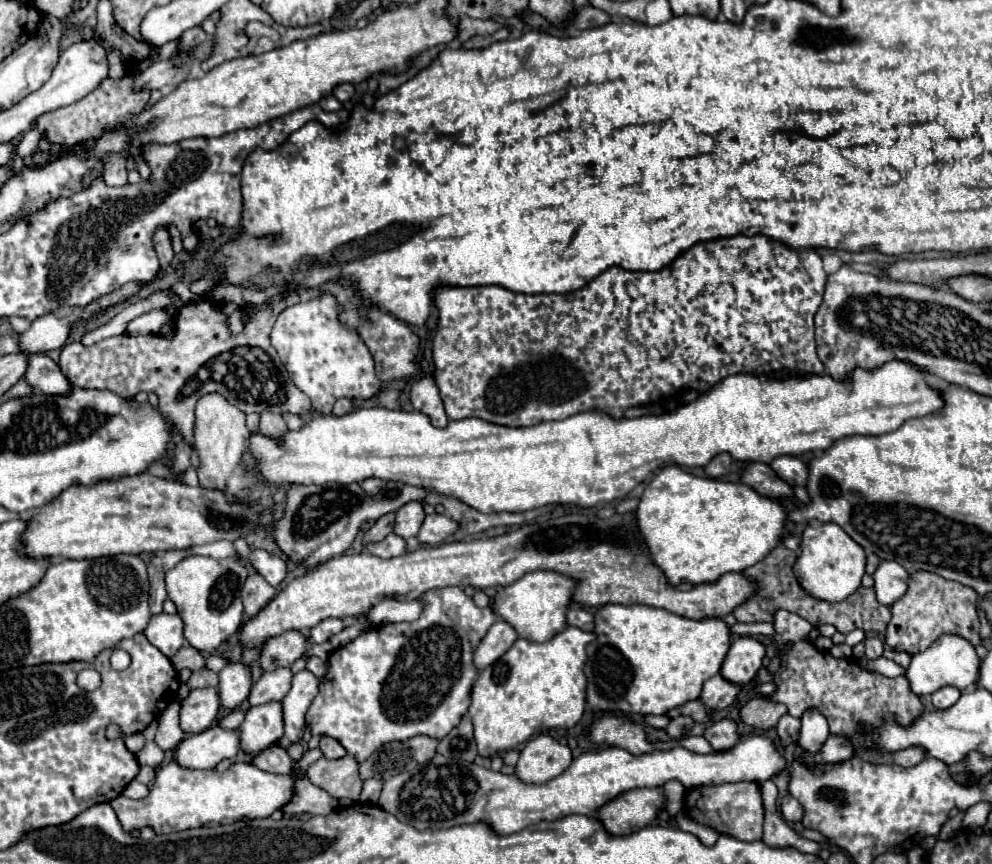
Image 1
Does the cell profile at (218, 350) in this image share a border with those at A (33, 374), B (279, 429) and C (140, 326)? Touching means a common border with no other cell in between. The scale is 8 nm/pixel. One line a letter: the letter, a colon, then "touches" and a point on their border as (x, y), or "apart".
A: touches (65, 375)
B: touches (272, 412)
C: touches (140, 334)

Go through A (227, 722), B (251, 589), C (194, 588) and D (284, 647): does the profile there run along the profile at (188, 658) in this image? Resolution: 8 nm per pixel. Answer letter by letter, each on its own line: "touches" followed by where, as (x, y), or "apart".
A: apart
B: apart
C: touches (193, 647)
D: apart

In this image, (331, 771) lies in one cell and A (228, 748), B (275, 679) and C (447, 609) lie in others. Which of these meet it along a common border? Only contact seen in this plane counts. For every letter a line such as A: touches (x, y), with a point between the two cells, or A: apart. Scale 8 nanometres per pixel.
A: apart
B: apart
C: touches (353, 757)

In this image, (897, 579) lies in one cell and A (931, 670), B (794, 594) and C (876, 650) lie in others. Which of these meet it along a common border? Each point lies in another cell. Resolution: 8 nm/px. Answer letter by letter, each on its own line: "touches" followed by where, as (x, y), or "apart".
A: apart
B: touches (878, 600)
C: apart

